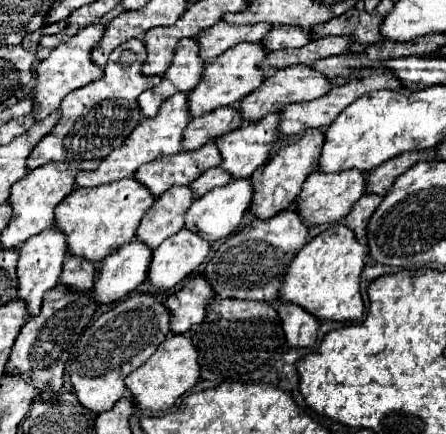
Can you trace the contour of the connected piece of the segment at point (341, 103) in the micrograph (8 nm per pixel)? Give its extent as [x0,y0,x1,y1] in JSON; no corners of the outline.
[278,75,404,135]

